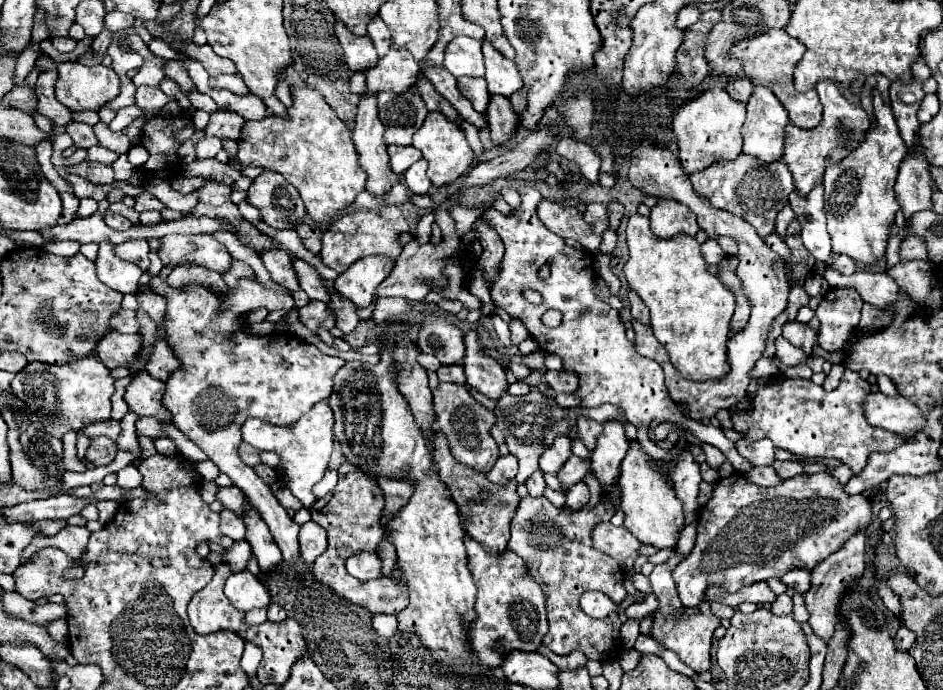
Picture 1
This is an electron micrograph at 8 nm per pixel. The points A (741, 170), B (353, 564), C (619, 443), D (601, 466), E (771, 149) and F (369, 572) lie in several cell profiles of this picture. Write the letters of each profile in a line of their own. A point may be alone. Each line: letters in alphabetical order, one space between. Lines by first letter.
A
B F
C D
E

